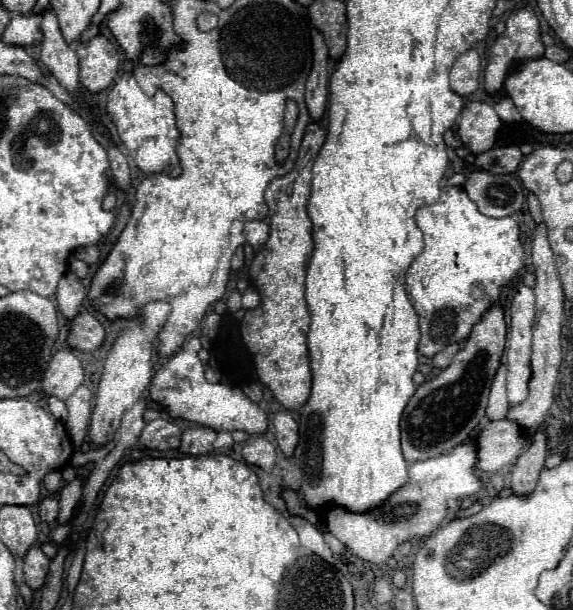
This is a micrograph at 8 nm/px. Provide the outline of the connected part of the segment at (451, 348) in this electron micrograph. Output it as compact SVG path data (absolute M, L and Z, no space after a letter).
M453 343L453 345L447 345L441 353L437 353L435 357L433 357L433 363L435 363L435 367L439 367L439 369L445 369L449 363L451 363L451 359L455 357L455 353L459 351L459 345L457 343Z

